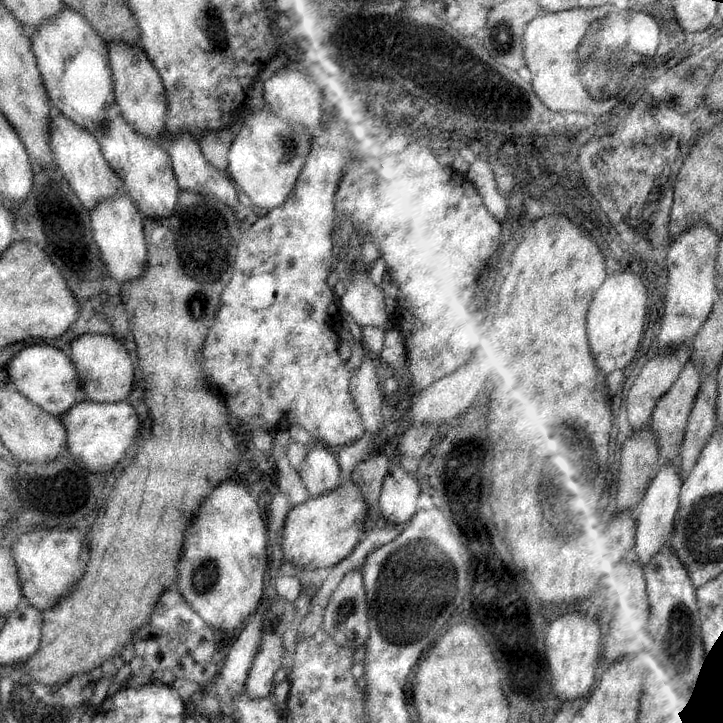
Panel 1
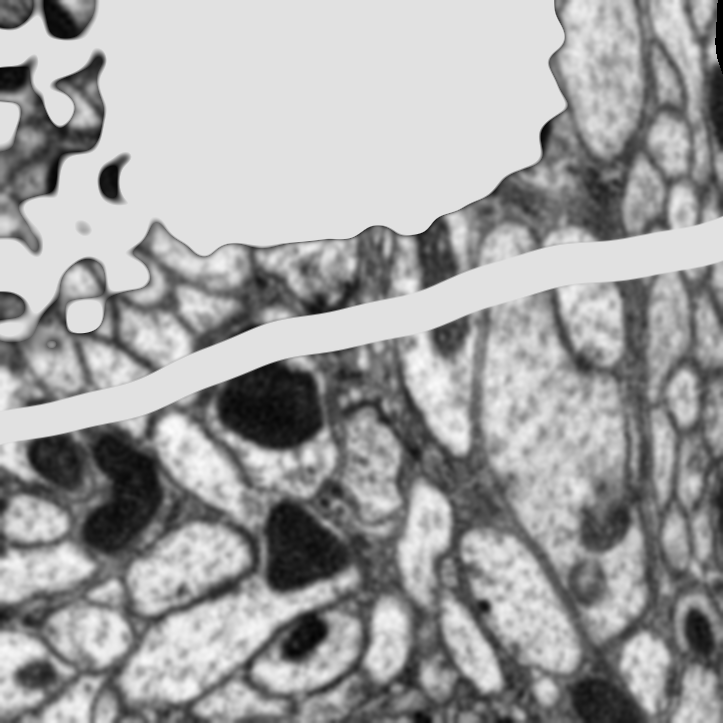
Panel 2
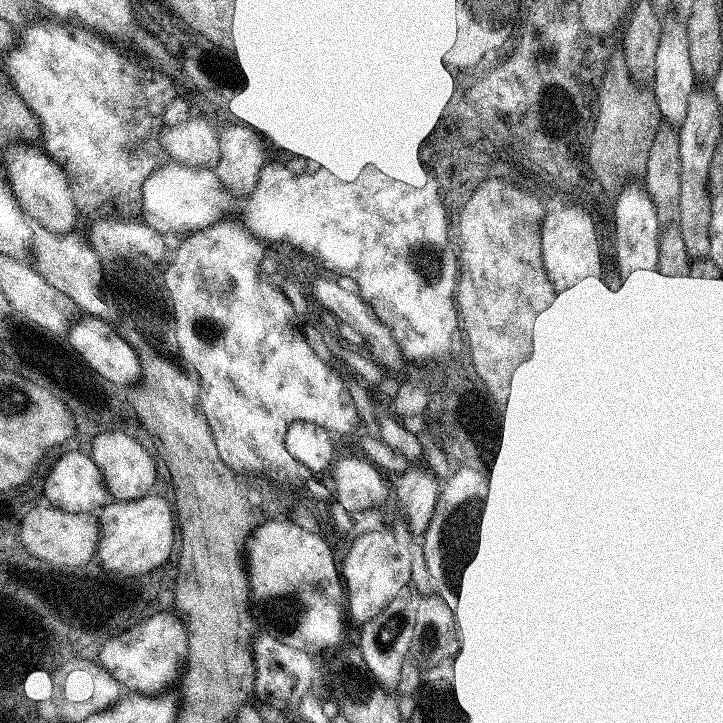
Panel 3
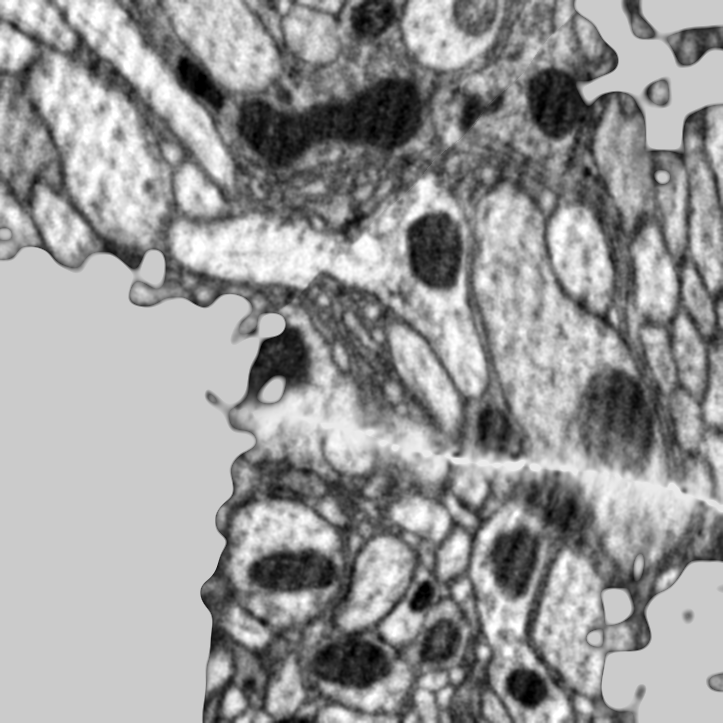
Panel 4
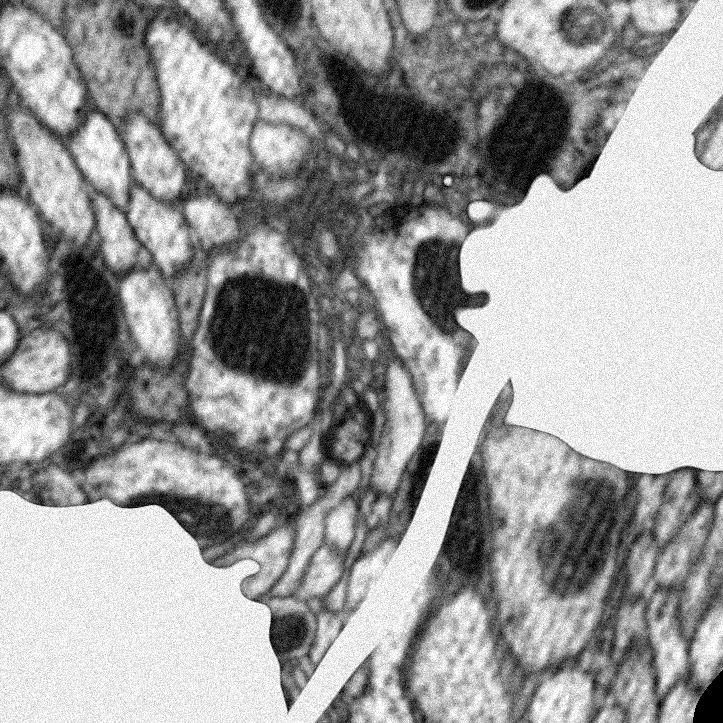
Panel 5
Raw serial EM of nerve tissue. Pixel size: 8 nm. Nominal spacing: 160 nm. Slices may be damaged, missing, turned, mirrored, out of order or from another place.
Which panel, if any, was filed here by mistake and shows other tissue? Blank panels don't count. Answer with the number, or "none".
none

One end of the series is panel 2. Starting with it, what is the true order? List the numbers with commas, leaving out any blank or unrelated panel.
2, 5, 4, 3, 1

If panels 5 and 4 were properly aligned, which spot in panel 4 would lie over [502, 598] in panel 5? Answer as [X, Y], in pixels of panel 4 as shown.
[590, 530]

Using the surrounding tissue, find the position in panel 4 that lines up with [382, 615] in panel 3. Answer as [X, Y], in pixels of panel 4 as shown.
[396, 600]

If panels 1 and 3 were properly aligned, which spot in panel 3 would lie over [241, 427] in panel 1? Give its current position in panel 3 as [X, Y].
[270, 470]

